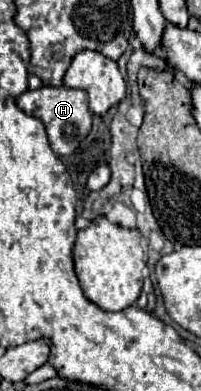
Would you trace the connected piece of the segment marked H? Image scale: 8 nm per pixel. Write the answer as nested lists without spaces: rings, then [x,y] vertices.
[[[42,86],[38,90],[26,90],[22,96],[18,96],[16,102],[28,116],[34,116],[44,122],[50,146],[58,156],[70,156],[90,132],[92,114],[88,110],[88,94],[84,94],[84,90],[74,90],[66,86]]]

